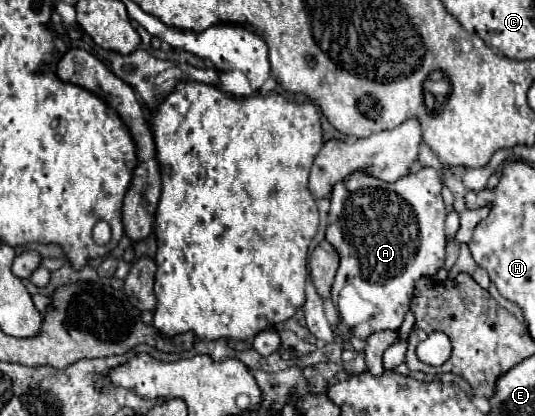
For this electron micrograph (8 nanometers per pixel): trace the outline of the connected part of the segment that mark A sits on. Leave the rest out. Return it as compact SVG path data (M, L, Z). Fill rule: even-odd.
M425 167L425 169L417 171L417 173L409 173L409 175L401 177L401 179L395 181L395 183L385 183L385 181L379 181L379 179L369 177L369 175L365 175L365 173L355 173L355 175L351 175L347 181L341 181L341 183L337 183L337 185L333 187L333 193L331 193L331 211L329 211L329 225L327 225L327 241L329 241L329 243L337 249L337 253L341 255L341 265L339 265L339 271L337 271L333 289L331 289L331 299L337 301L339 291L341 291L347 283L351 283L351 285L355 285L357 293L359 293L363 299L371 301L371 303L379 309L379 315L377 315L377 317L373 317L373 319L369 319L369 321L359 323L359 325L353 327L353 335L355 335L355 337L367 339L371 333L383 331L383 329L397 331L397 329L401 327L403 319L405 319L405 313L409 311L409 301L411 301L411 295L413 295L415 281L417 281L419 277L423 277L423 275L435 275L435 273L443 267L443 263L445 263L445 243L447 243L447 237L445 237L445 215L447 215L447 211L445 211L445 205L443 205L443 199L441 199L441 187L443 187L441 177L439 177L437 171L431 169L431 167Z

